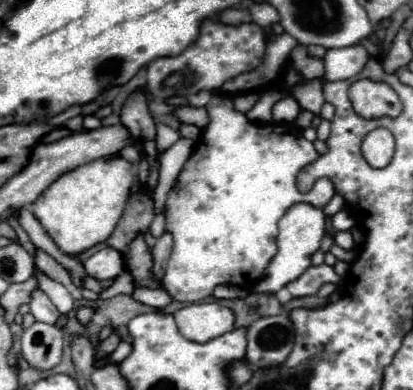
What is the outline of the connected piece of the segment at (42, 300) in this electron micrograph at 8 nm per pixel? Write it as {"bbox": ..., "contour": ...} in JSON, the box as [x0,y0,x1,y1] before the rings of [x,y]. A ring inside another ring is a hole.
{"bbox":[31,290,61,324],"contour":[[[35,290],[33,292],[33,300],[31,300],[31,312],[35,316],[35,320],[39,322],[45,322],[45,324],[57,324],[61,312],[53,306],[53,302],[49,300],[49,296],[41,290]]]}

